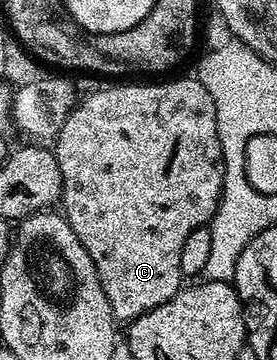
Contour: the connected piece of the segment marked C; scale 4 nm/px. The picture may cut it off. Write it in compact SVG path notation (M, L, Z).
M161 80L158 84L113 84L110 88L101 88L90 96L82 95L77 105L67 114L63 126L55 137L55 151L59 162L59 172L63 174L63 190L60 203L65 204L63 215L69 221L71 230L79 242L83 242L83 250L91 254L91 262L95 262L95 270L99 274L99 282L103 286L103 294L107 294L107 302L111 302L114 321L132 322L147 314L152 308L159 307L170 300L183 287L183 277L179 266L179 254L183 251L183 241L191 230L203 228L217 213L221 205L223 190L223 150L219 142L219 130L215 118L215 102L211 94L201 85L200 80Z

